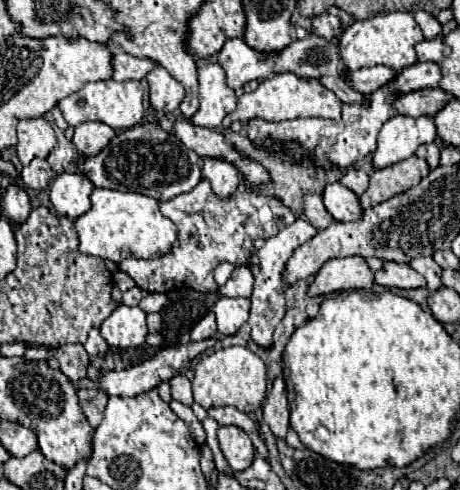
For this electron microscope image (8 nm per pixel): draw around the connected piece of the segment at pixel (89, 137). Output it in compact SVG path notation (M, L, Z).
M83 122L75 128L73 144L83 156L99 154L115 136L115 130L103 122Z

